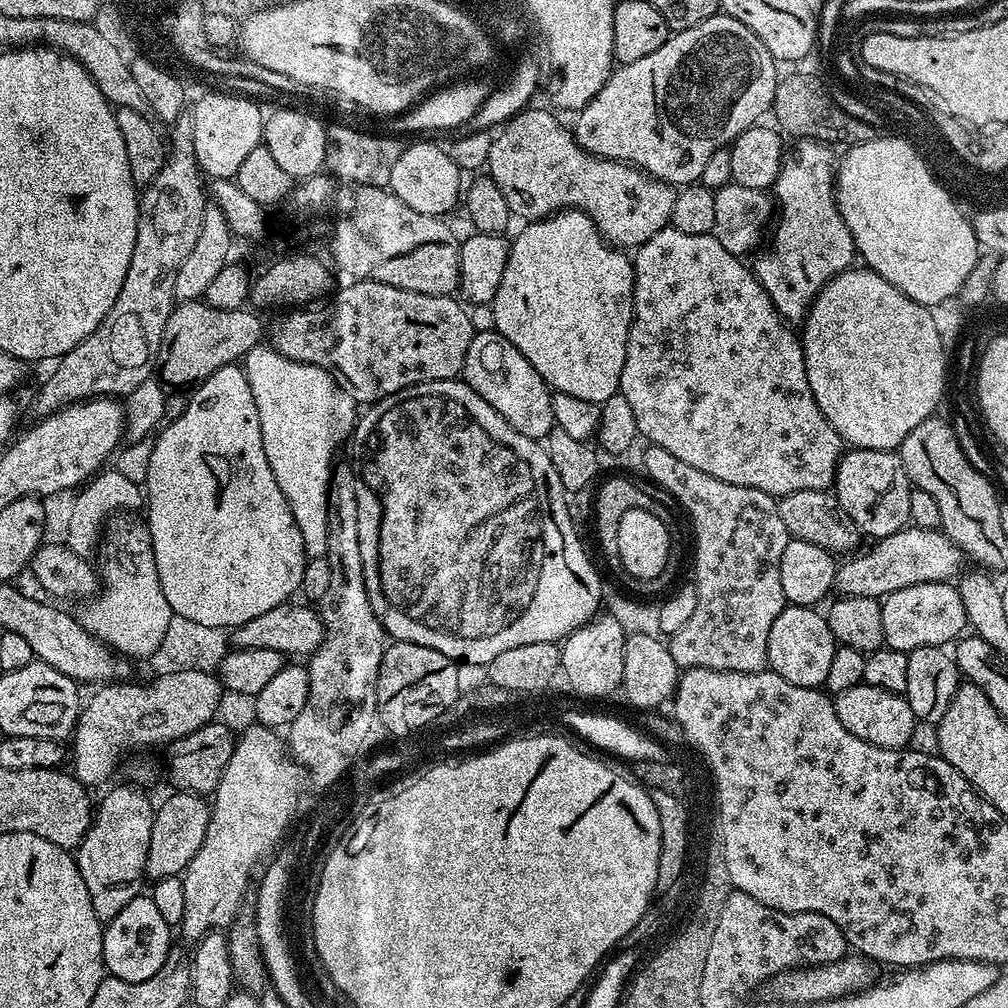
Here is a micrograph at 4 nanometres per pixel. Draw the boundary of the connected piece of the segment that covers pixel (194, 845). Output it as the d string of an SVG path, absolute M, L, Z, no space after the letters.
M176 792L164 805L155 809L150 830L150 850L146 873L153 881L167 876L180 876L184 867L198 854L202 838L206 838L206 826L212 817L212 809L205 797L195 792Z

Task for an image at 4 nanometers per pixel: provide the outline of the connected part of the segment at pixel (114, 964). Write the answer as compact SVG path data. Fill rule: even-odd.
M141 894L136 896L113 920L103 925L104 929L104 966L111 975L122 978L126 982L142 982L158 970L162 970L168 963L168 953L173 951L173 929L154 906L151 895Z

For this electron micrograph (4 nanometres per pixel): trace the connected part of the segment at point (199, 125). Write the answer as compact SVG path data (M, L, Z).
M208 92L190 108L194 114L193 144L197 166L205 177L212 180L236 177L238 166L246 162L250 150L254 150L264 139L265 113L260 112L256 105L259 103L247 95L228 92Z

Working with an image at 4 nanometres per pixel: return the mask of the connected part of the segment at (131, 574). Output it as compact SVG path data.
M117 514L108 521L107 535L98 548L98 556L101 556L98 576L102 587L95 596L79 605L78 619L85 630L94 633L121 656L152 658L159 650L174 613L170 602L166 602L166 594L162 594L148 525L143 519L135 520L132 516L135 515Z

